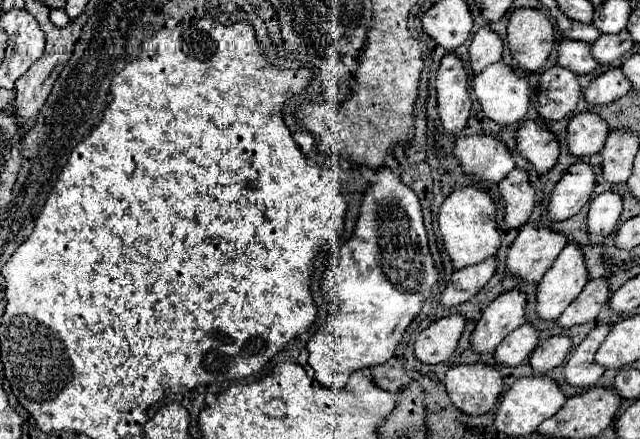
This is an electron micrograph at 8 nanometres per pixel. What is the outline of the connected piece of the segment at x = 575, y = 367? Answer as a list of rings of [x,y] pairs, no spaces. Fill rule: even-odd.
[[[606,325],[594,327],[588,333],[588,337],[584,337],[584,341],[576,347],[572,357],[564,365],[564,379],[568,385],[580,387],[580,389],[584,389],[584,387],[590,389],[598,383],[604,369],[600,365],[594,365],[594,353],[600,347],[600,341],[606,337],[608,331],[610,331],[610,327],[606,327]]]

